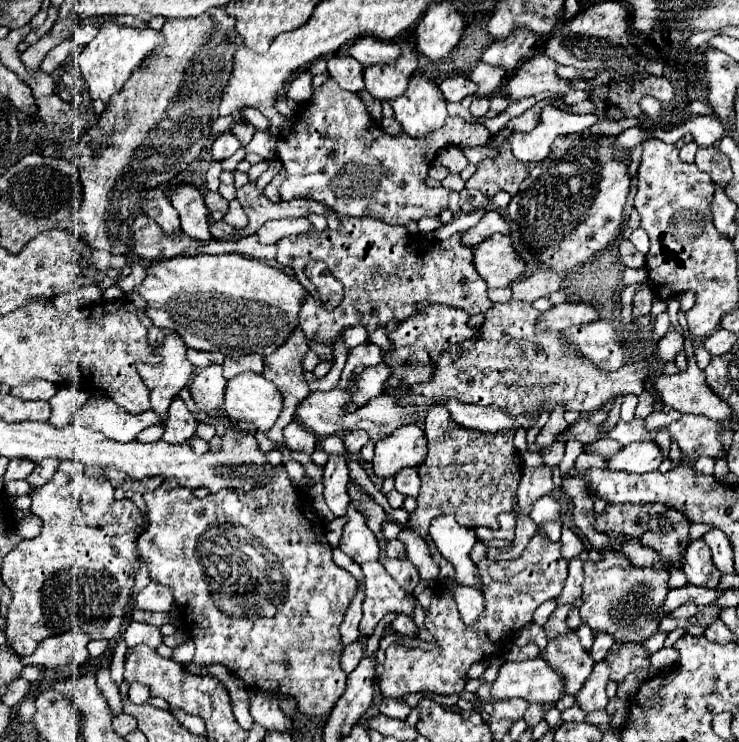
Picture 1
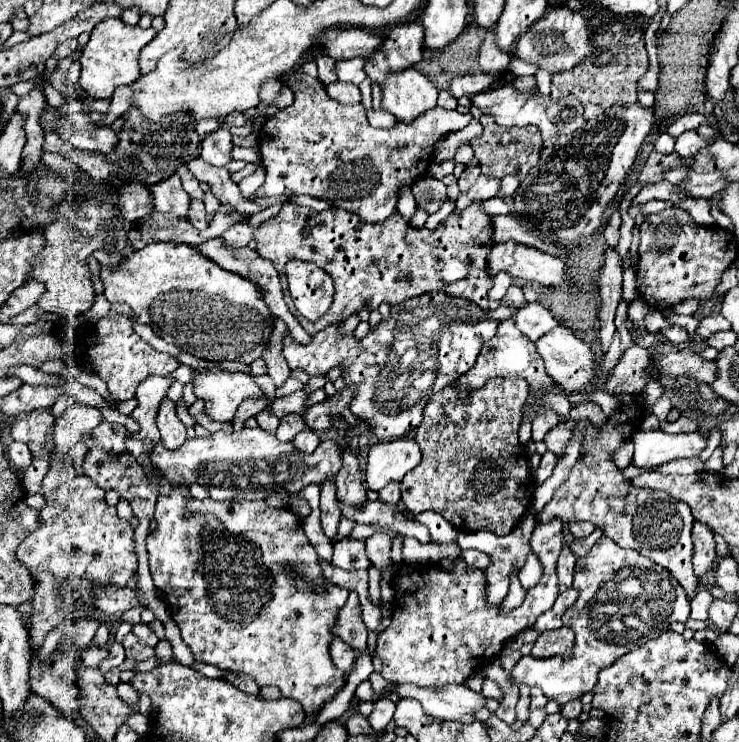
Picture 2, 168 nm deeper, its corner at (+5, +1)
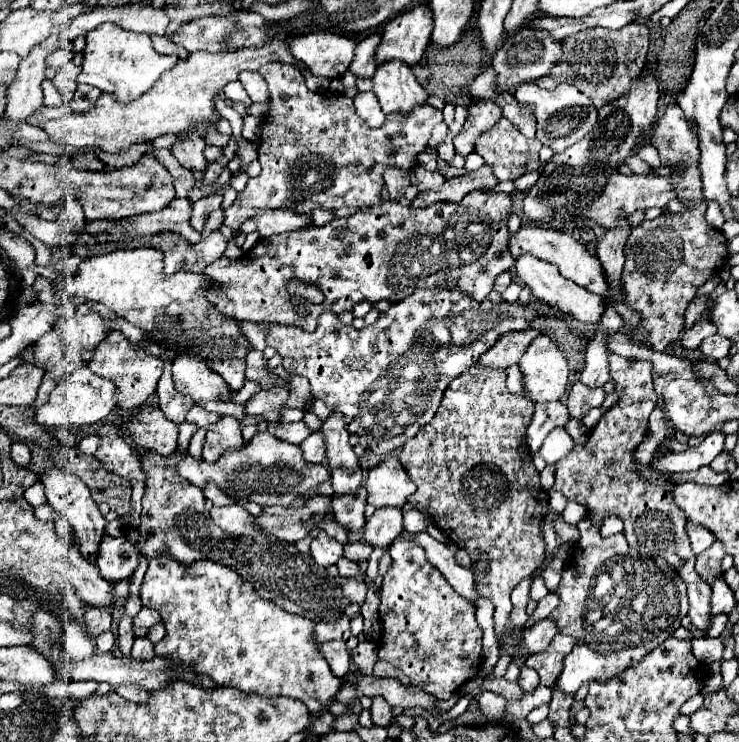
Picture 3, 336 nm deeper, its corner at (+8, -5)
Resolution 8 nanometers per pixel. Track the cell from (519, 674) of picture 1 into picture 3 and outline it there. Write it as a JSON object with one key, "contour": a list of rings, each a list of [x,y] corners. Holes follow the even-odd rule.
{"contour":[[[586,517],[578,525],[580,539],[578,547],[570,555],[570,567],[564,569],[560,585],[554,589],[554,593],[560,597],[558,607],[552,611],[552,619],[556,621],[556,627],[560,633],[576,637],[576,645],[572,653],[564,659],[564,671],[562,679],[558,679],[556,687],[564,693],[576,693],[580,685],[590,681],[608,681],[616,673],[622,673],[624,669],[636,665],[646,653],[650,653],[654,647],[658,647],[662,641],[666,641],[678,627],[680,619],[688,613],[688,599],[686,599],[686,585],[684,579],[672,569],[662,557],[642,559],[638,553],[630,549],[626,543],[624,533],[602,537],[600,529],[592,525],[592,519]],[[644,593],[644,605],[640,613],[634,613],[630,609],[630,599]]]}

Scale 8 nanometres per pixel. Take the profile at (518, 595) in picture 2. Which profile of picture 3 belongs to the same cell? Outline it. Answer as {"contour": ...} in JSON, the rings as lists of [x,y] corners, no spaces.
{"contour":[[[472,365],[448,385],[434,419],[420,427],[400,453],[400,463],[404,465],[410,481],[418,487],[408,503],[426,509],[450,543],[458,545],[472,557],[472,571],[480,553],[488,553],[488,571],[474,571],[474,575],[476,591],[496,605],[496,635],[506,633],[504,629],[512,609],[512,589],[524,577],[530,577],[536,569],[540,569],[546,559],[546,543],[540,525],[550,513],[550,505],[544,489],[540,501],[540,473],[536,471],[526,445],[526,429],[532,415],[534,403],[508,391],[504,369],[480,369],[478,365]]]}

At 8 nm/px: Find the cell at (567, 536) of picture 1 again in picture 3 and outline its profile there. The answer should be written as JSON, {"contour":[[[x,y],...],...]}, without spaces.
{"contour":[[[550,593],[550,595],[546,595],[546,597],[538,603],[538,607],[534,609],[534,613],[530,615],[530,619],[528,619],[528,623],[526,623],[526,625],[528,625],[528,627],[532,627],[532,625],[536,625],[540,619],[546,619],[546,617],[552,613],[552,609],[558,605],[558,601],[556,601],[556,599],[558,599],[558,597],[556,597],[556,595],[552,595],[552,593]]]}

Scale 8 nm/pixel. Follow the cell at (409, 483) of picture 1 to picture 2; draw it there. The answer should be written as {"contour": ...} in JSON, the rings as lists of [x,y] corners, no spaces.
{"contour":[[[389,483],[387,487],[383,487],[381,491],[379,491],[379,501],[383,501],[383,503],[397,503],[401,499],[401,487],[399,487],[399,483]]]}

